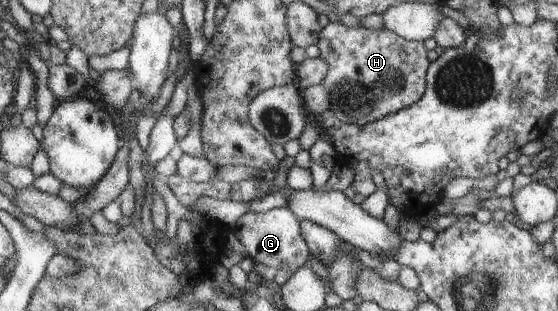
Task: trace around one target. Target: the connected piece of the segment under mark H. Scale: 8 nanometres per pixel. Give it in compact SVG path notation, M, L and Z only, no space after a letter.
M341 21L327 24L320 32L317 43L320 48L319 58L328 62L328 74L321 84L328 90L332 115L342 122L363 126L408 108L420 100L426 90L426 76L430 61L427 50L421 41L408 41L394 32L369 30L365 27L344 26Z

